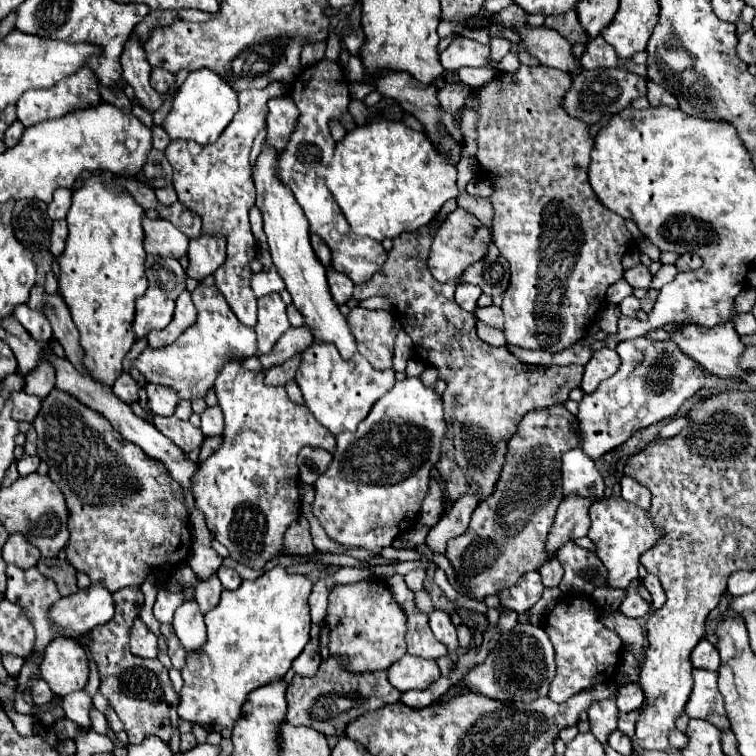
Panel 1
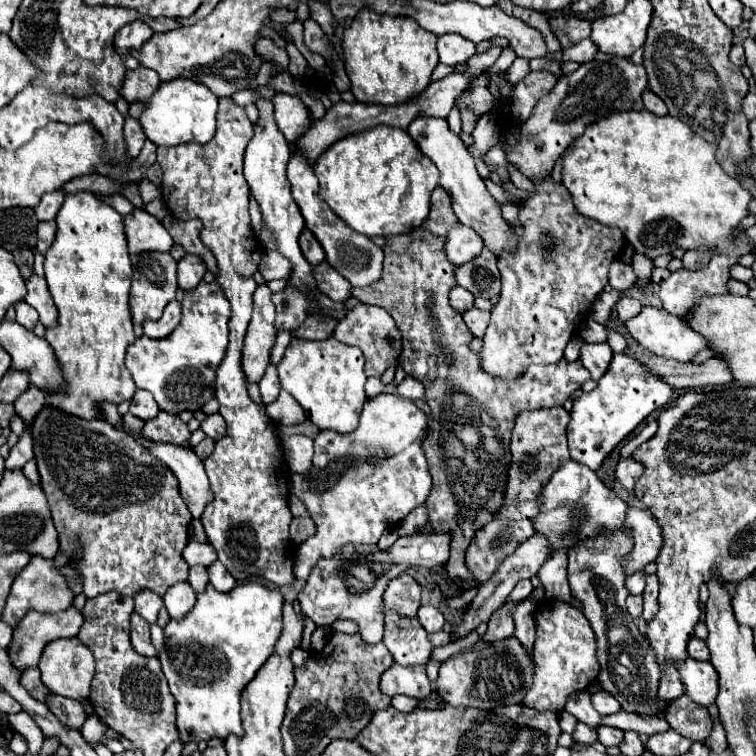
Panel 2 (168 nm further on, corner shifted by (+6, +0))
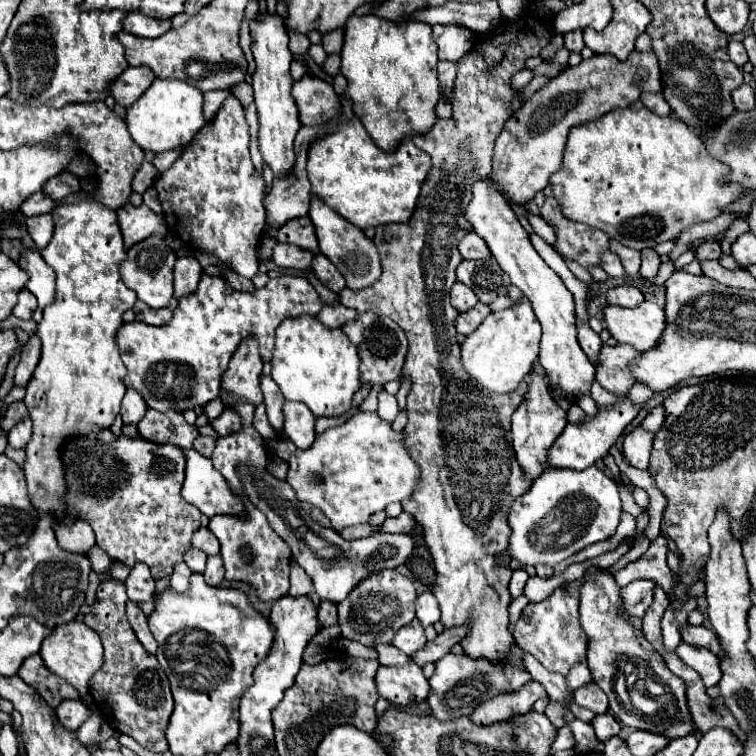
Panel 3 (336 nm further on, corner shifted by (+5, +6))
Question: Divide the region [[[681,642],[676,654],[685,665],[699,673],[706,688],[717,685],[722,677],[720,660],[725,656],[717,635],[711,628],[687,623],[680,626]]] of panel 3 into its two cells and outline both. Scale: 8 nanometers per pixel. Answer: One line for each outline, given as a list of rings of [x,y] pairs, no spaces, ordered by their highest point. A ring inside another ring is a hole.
[[[687,623],[680,626],[679,633],[681,635],[681,642],[689,643],[695,647],[706,647],[706,649],[712,651],[719,658],[725,656],[725,652],[721,649],[717,635],[711,628],[706,626],[696,626]]]
[[[680,642],[675,650],[678,657],[684,661],[685,665],[695,669],[699,673],[706,688],[717,685],[722,677],[720,660],[716,654],[706,649],[706,647],[695,647],[689,643]]]

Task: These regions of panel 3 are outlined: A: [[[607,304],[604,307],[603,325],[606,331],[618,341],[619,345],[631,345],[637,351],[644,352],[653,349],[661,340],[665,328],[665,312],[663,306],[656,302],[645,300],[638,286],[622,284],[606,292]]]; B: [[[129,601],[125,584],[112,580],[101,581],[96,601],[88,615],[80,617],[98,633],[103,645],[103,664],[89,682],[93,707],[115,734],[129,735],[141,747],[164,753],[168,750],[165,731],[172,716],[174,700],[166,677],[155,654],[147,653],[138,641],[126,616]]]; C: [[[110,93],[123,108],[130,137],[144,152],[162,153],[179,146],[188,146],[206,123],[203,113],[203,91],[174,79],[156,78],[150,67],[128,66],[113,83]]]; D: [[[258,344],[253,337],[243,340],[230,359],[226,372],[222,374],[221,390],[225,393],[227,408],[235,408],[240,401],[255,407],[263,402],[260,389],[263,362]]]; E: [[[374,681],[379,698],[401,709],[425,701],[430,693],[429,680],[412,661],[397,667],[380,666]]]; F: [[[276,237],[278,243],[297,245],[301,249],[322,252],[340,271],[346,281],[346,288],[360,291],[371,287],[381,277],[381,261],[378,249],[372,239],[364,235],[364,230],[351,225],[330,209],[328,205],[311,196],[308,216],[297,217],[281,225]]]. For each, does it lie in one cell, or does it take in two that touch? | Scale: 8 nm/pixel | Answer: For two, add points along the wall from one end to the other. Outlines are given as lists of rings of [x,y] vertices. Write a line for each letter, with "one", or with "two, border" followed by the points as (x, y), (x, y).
A: two, border (644, 299), (640, 304), (633, 307), (607, 304)
B: one
C: two, border (157, 78), (141, 94), (126, 108)
D: one
E: one
F: two, border (309, 215), (314, 233), (319, 251)

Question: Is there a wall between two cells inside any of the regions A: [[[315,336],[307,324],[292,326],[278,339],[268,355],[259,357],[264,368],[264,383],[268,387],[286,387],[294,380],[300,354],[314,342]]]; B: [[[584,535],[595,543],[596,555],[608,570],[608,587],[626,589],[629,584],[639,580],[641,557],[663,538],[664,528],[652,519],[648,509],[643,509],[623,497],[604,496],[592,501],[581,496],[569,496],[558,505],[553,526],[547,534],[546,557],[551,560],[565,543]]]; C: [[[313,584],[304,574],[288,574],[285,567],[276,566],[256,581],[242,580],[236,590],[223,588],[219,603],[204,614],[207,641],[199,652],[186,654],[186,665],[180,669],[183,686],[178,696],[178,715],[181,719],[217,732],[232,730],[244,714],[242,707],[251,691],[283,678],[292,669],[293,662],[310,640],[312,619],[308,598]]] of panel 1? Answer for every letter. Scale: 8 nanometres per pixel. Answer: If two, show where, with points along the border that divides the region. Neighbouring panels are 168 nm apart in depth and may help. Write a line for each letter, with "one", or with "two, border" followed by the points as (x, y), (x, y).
A: two, border (299, 354), (296, 353), (264, 370)
B: two, border (593, 501), (587, 509), (587, 515), (590, 518), (588, 535)
C: one

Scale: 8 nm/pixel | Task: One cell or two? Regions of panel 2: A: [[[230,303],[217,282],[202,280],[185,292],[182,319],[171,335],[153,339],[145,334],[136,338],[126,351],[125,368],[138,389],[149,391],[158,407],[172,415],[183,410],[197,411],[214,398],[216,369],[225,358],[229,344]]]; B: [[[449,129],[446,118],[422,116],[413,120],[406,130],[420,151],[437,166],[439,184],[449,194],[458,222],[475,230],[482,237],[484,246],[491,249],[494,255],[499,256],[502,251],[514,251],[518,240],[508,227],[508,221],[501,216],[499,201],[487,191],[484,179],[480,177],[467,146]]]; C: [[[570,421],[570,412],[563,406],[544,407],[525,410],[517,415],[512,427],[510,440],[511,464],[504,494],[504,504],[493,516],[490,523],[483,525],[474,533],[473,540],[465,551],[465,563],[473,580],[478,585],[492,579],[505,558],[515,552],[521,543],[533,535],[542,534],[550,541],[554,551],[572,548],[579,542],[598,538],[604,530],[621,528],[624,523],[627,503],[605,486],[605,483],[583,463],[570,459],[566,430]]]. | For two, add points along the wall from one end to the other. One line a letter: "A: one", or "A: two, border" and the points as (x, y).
A: one
B: one
C: two, border (569, 457), (542, 487), (538, 499), (540, 507), (533, 519), (533, 526), (537, 532)

